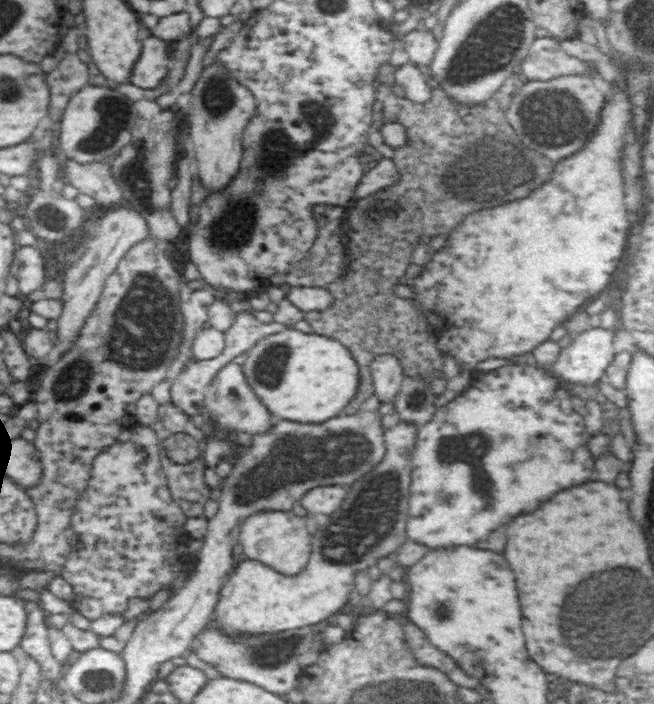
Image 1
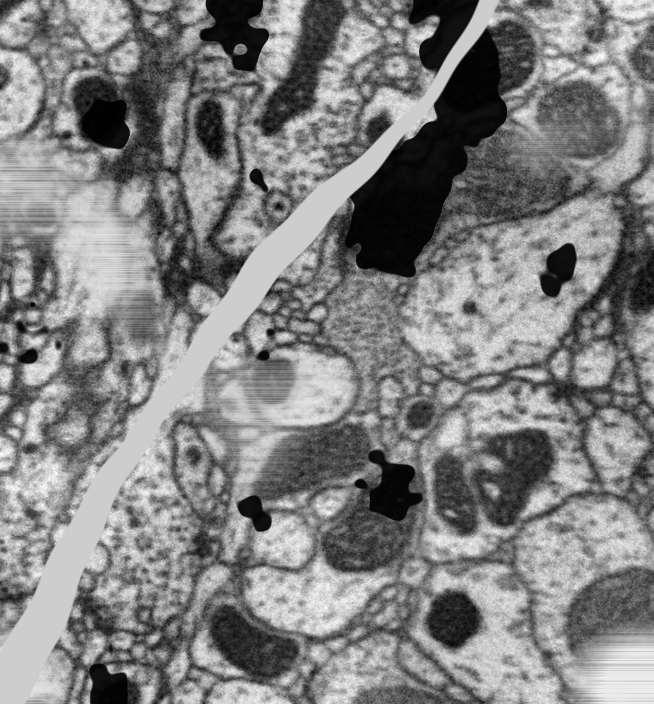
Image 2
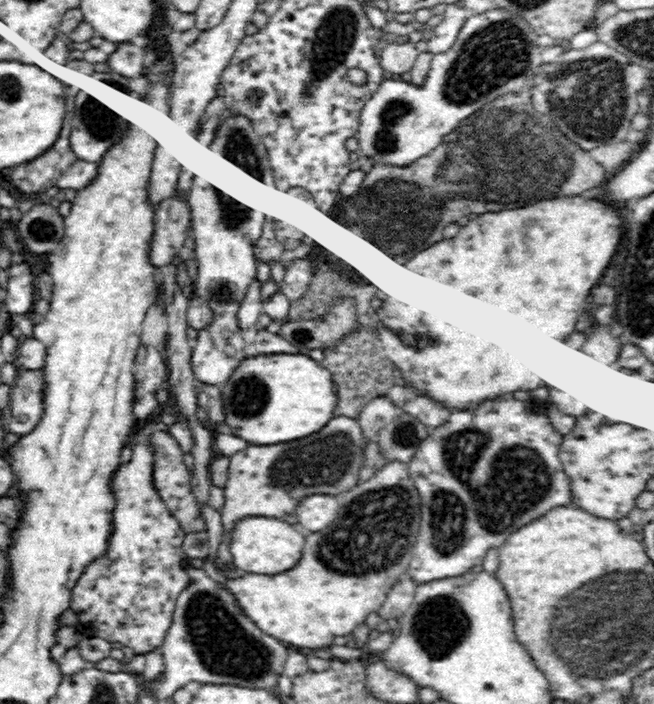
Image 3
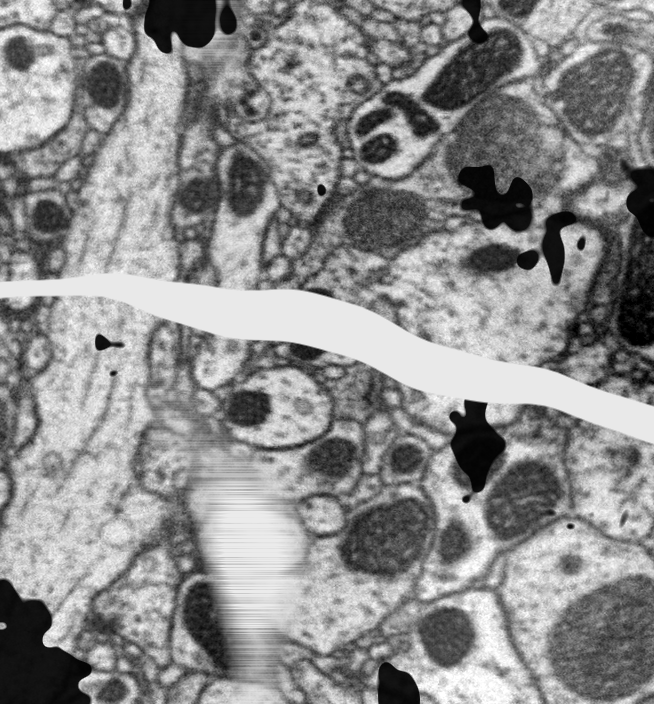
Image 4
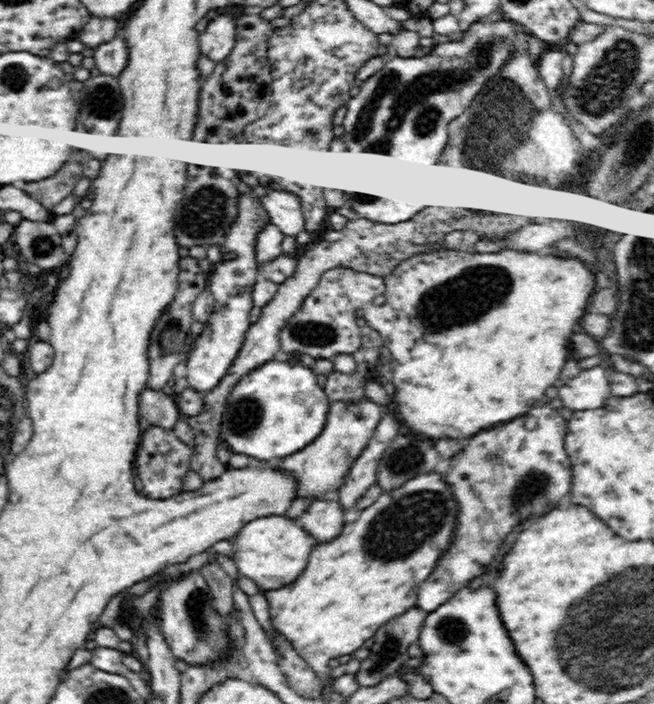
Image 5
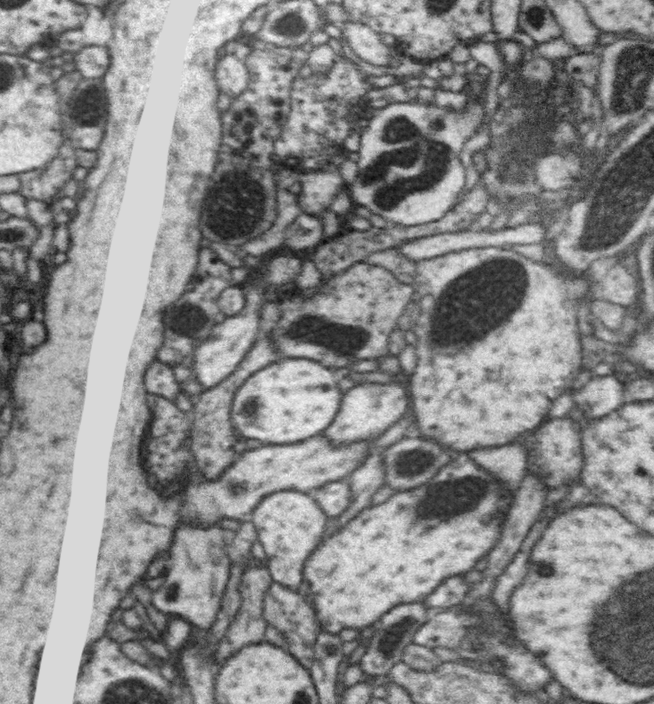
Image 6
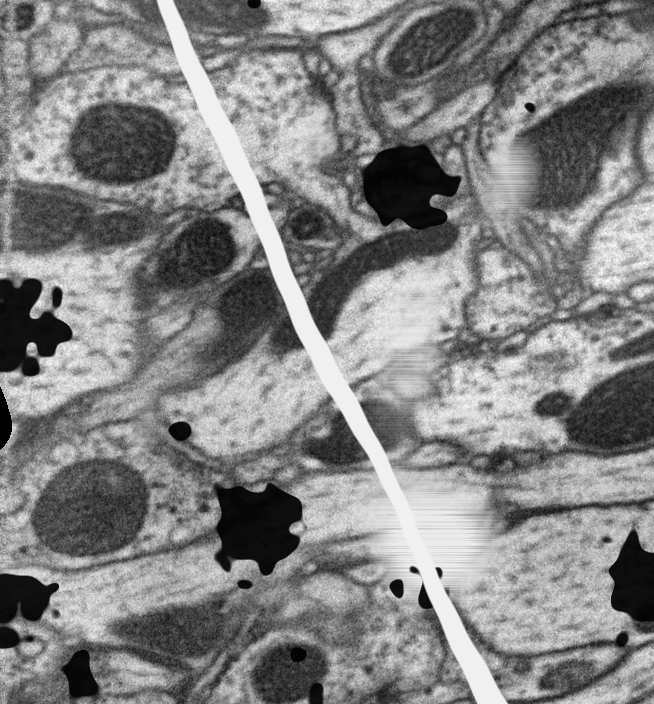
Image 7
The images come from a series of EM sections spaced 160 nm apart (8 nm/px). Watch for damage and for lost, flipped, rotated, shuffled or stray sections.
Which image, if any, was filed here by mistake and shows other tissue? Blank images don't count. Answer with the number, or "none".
7

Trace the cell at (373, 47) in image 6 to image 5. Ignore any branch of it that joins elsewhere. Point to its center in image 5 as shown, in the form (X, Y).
(364, 9)

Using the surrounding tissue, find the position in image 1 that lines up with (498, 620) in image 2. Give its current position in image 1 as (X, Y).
(489, 613)

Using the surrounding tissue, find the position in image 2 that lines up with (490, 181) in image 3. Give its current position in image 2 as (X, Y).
(491, 197)

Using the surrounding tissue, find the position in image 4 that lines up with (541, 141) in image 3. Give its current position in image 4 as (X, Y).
(537, 139)

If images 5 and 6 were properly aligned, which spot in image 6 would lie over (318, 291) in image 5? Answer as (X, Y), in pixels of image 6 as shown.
(346, 292)

